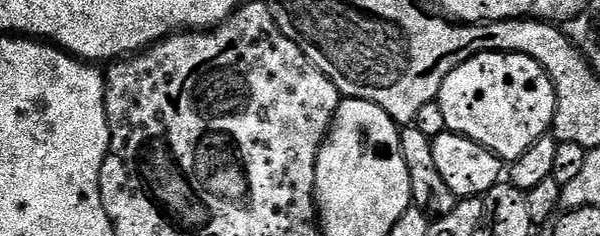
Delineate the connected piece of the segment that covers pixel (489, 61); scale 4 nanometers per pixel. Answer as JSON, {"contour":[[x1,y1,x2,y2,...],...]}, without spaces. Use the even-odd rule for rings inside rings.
{"contour":[[484,52,472,56,463,66,455,66,443,82,436,98,439,110,443,110,443,122,450,132,471,138,487,150,494,152,502,162,517,160,553,127,553,115,557,112,557,95,549,75,530,56,514,52]]}

